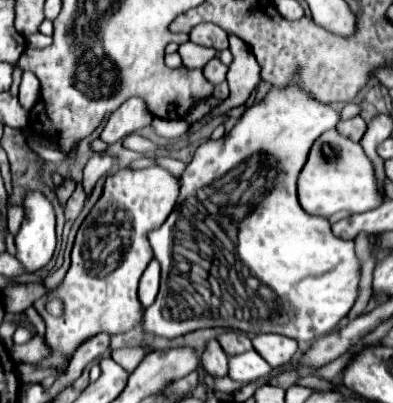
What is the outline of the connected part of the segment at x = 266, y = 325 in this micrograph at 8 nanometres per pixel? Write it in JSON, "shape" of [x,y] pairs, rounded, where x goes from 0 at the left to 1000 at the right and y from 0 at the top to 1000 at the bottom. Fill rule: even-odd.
{"shape":[[[753,179],[743,203],[733,203],[723,218],[692,213],[667,248],[626,268],[606,308],[580,333],[570,333],[560,347],[514,352],[499,367],[489,402],[473,412],[458,442],[458,491],[448,516],[407,566],[377,581],[392,640],[412,660],[412,695],[397,749],[377,759],[366,774],[366,804],[361,804],[366,824],[412,839],[453,839],[509,814],[601,809],[601,819],[631,829],[697,824],[748,839],[758,849],[763,844],[799,849],[840,829],[901,759],[916,730],[916,685],[921,685],[921,655],[906,635],[901,596],[855,591],[830,541],[779,531],[758,501],[753,476],[758,432],[784,392],[799,347],[830,323],[855,318],[855,308],[865,303],[865,278],[850,273],[840,258],[794,243],[763,213],[763,203],[768,189],[763,179]],[[656,377],[677,377],[687,402],[702,407],[702,437],[692,457],[677,467],[646,452],[641,437],[631,442],[621,432],[616,397]],[[702,734],[723,759],[707,769],[712,789],[687,789],[707,784],[702,759],[712,759],[712,749],[702,749]],[[570,774],[601,779],[606,789],[590,789],[590,799],[570,799]],[[636,784],[646,784],[651,799],[641,799]]]}

